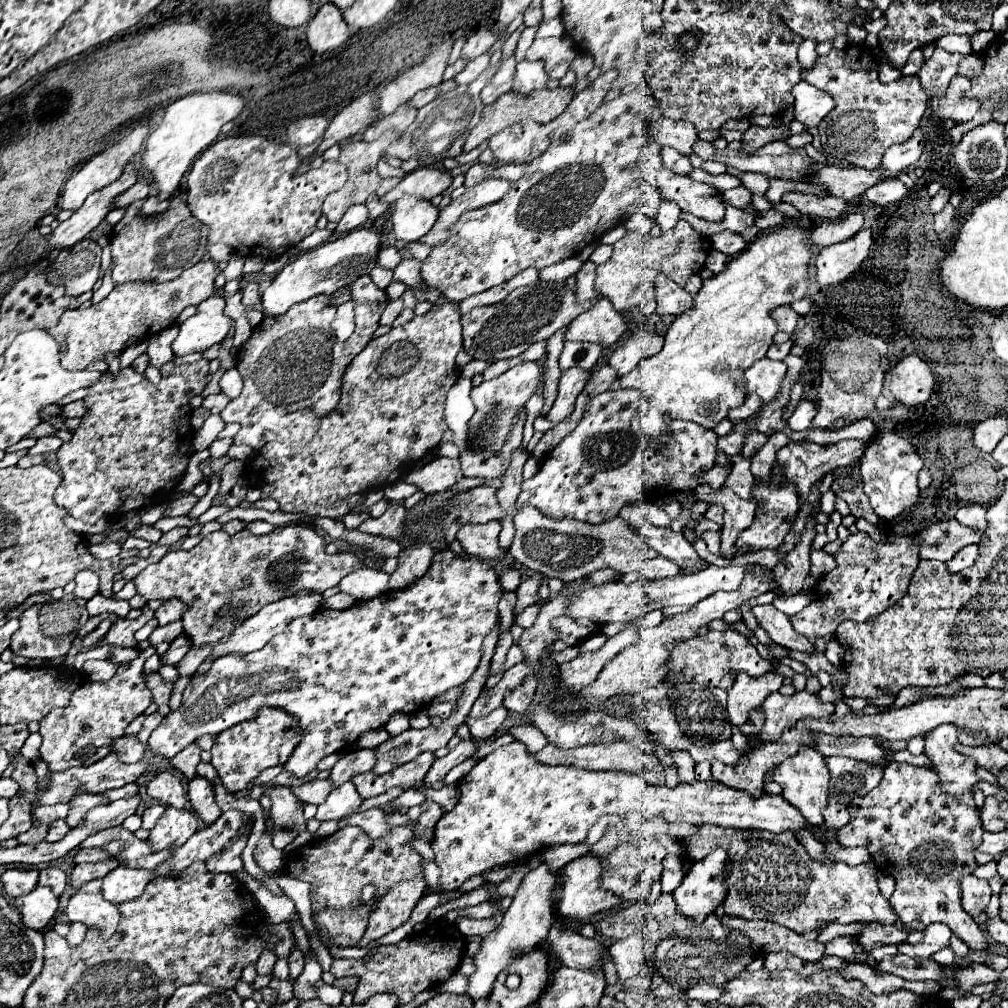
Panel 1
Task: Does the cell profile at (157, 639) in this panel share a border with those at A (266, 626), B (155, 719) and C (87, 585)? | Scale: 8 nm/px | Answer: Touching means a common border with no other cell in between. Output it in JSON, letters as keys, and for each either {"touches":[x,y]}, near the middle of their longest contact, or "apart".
{"A":"apart","B":"apart","C":"apart"}

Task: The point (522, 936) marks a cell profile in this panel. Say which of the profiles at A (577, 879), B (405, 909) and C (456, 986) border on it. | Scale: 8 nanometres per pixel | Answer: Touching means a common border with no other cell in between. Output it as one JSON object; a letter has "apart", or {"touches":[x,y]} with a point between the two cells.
{"A":{"touches":[552,895]},"B":"apart","C":{"touches":[466,986]}}

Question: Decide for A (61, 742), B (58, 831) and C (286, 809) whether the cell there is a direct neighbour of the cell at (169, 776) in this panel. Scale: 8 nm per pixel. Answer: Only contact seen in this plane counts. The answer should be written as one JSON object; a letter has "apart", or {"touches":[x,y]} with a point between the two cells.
{"A":"apart","B":"apart","C":"apart"}

